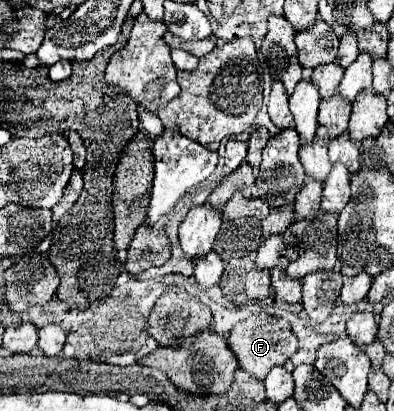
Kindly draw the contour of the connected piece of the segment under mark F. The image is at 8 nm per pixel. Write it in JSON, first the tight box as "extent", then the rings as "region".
{"extent":[229,312,297,380],"region":[[[257,312],[235,324],[235,328],[229,334],[229,346],[233,348],[233,354],[237,356],[239,366],[245,372],[253,374],[259,380],[265,380],[265,376],[273,366],[285,364],[297,350],[297,336],[293,334],[291,324],[285,318],[267,312]]]}

